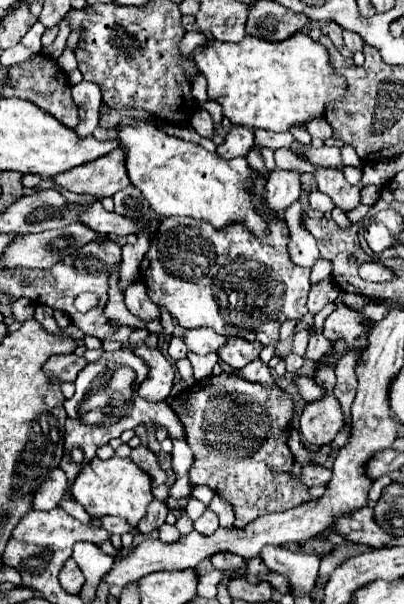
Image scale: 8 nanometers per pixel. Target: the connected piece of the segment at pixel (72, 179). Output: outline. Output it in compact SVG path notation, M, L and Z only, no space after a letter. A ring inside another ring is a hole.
M118 147L116 151L92 163L84 163L80 167L74 167L72 171L56 175L54 181L68 191L92 195L96 199L114 195L116 191L130 185L124 167L124 149Z

